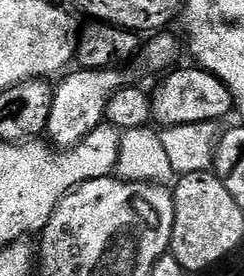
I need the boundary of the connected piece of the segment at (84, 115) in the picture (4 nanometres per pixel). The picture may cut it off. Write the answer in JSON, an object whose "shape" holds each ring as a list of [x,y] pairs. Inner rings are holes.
{"shape":[[[77,68],[66,73],[60,79],[61,84],[57,84],[55,88],[47,131],[48,141],[68,151],[73,146],[79,145],[87,136],[91,136],[91,132],[95,132],[95,128],[99,128],[106,121],[105,113],[107,104],[111,104],[111,96],[115,96],[115,92],[119,92],[124,86],[130,85],[131,78],[127,70]]]}

